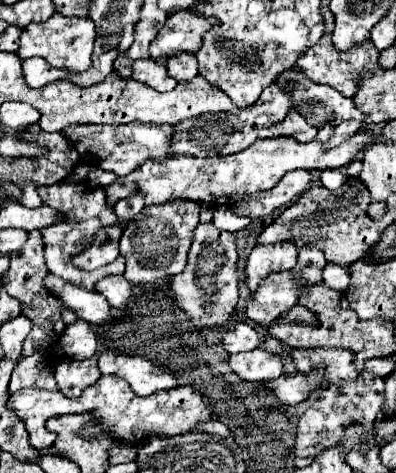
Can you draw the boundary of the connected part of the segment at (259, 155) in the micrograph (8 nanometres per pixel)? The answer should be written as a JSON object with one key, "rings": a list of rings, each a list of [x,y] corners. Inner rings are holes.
{"rings":[[[324,125],[316,139],[308,143],[300,143],[294,137],[276,137],[276,139],[256,139],[250,147],[232,153],[232,155],[216,155],[216,157],[194,157],[194,155],[178,155],[166,157],[158,161],[146,161],[134,173],[120,177],[118,181],[104,187],[106,203],[114,207],[120,199],[140,193],[146,205],[164,205],[172,199],[188,199],[194,203],[208,205],[234,205],[238,195],[252,195],[258,191],[272,189],[288,171],[294,169],[342,169],[352,163],[358,155],[362,155],[370,143],[374,143],[372,131],[356,131],[338,147],[326,149],[326,143],[334,127]]]}

